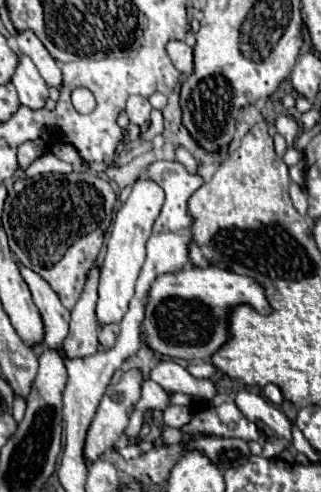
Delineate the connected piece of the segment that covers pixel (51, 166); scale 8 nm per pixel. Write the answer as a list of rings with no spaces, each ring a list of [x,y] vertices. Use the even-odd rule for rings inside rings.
[[[44,155],[44,157],[36,159],[26,169],[26,177],[34,177],[34,175],[42,175],[42,173],[62,173],[62,175],[68,175],[68,173],[72,173],[72,165],[56,159],[54,155]]]

